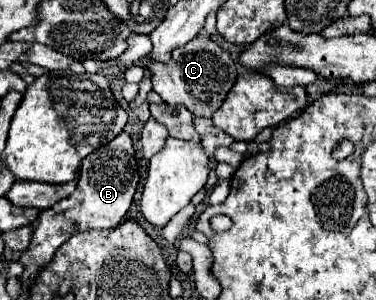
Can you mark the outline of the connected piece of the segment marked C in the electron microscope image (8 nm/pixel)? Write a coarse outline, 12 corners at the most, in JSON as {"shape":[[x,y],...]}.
{"shape":[[201,36],[155,64],[167,104],[211,118],[237,80],[237,64]]}

